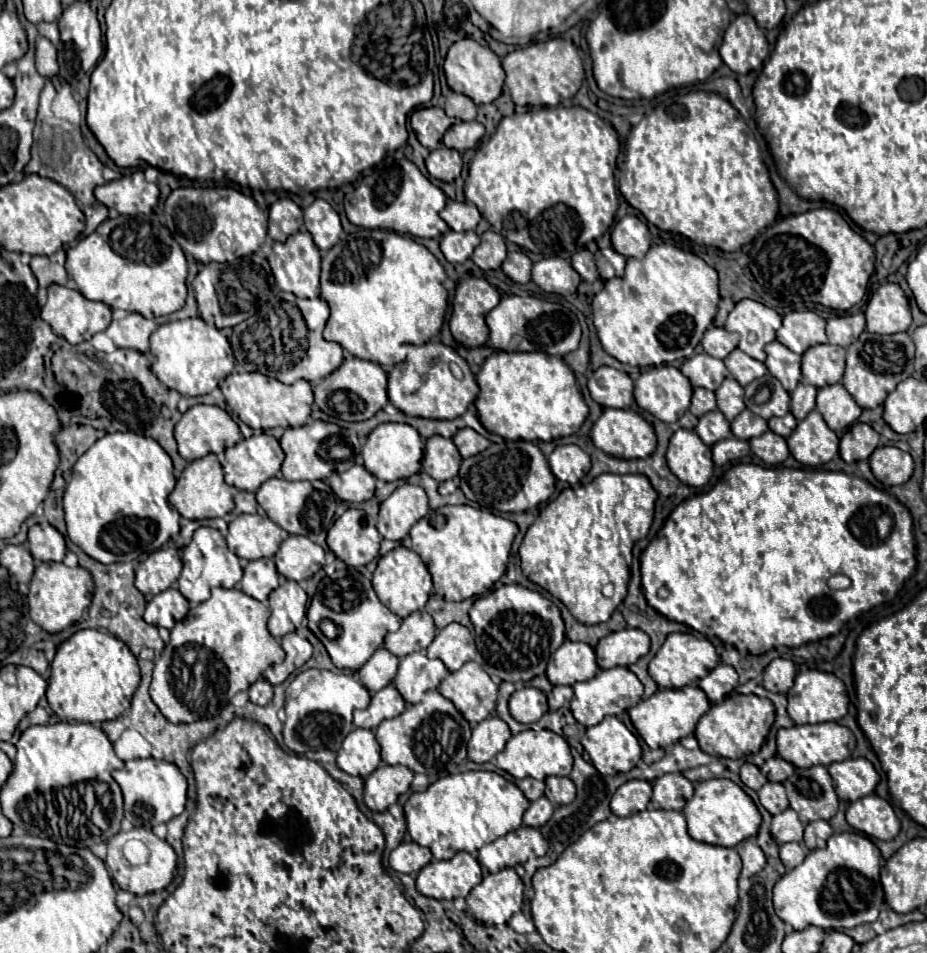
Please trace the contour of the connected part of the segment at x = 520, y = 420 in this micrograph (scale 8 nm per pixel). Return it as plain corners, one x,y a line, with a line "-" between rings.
494,352
478,376
480,394
476,410
482,426
504,440
550,442
576,434
588,416
588,406
578,390
574,372
560,356
546,352

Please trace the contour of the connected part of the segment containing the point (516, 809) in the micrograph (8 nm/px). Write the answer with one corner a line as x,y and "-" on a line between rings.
468,770
444,776
424,792
414,792
404,804
406,826
412,842
430,848
436,860
450,860
456,852
476,852
482,844
522,826
522,814
530,806
522,790
496,772

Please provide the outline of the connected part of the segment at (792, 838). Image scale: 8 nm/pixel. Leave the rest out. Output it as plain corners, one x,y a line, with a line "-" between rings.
788,808
784,812
780,812
778,816
774,816
772,820
772,838
776,844
784,844
784,842
802,842
802,834
804,834
804,826
798,820
798,814

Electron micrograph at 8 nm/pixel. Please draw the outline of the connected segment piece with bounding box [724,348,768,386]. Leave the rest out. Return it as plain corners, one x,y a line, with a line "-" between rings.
732,350
726,358
724,358
724,364
728,368
728,372
732,374
734,380
738,380
738,384
746,386
750,384
752,380
756,378
762,378
764,374
768,374
768,368
764,366
764,362
758,362
754,360
752,356
744,354
742,350

